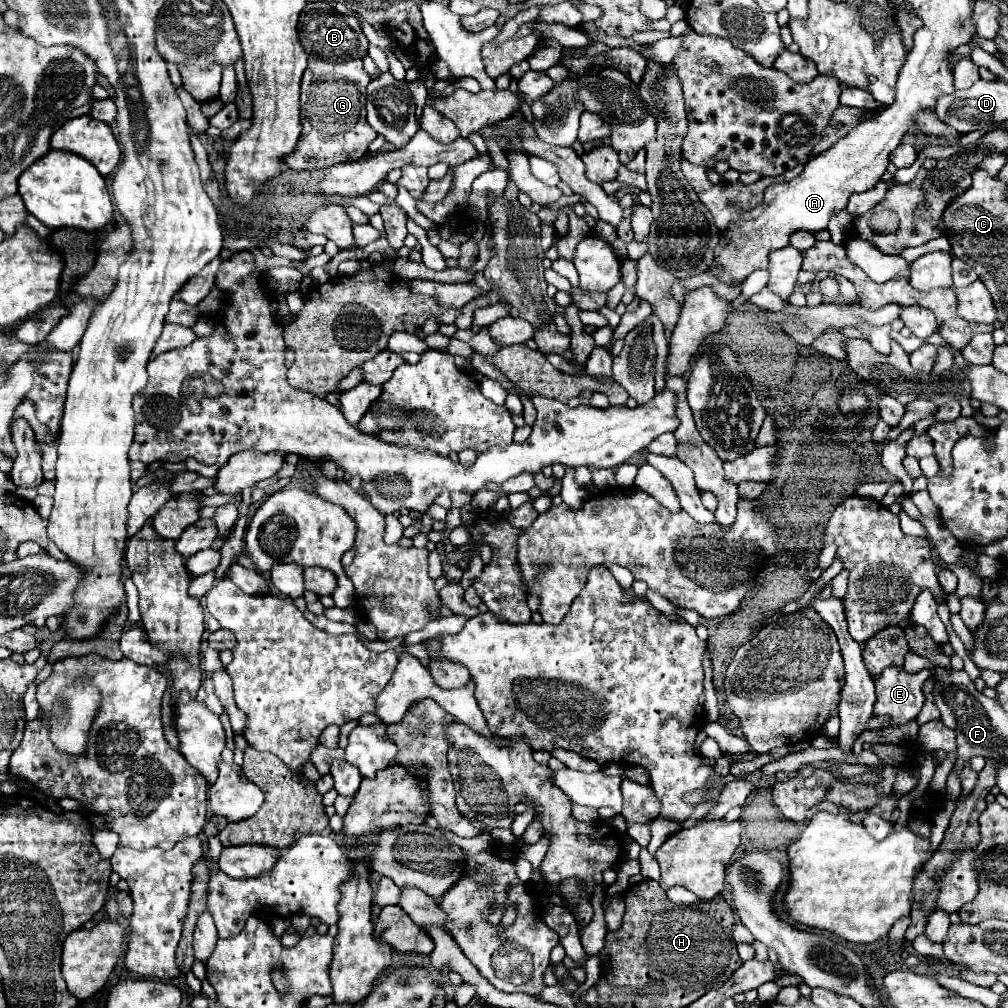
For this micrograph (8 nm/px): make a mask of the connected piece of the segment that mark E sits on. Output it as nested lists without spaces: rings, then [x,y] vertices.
[[[896,664],[886,666],[882,670],[882,674],[874,676],[874,684],[876,684],[876,692],[878,692],[878,700],[874,704],[874,716],[888,716],[890,726],[902,726],[902,724],[912,722],[926,702],[922,686],[928,680],[928,676],[930,676],[928,670],[922,670],[918,674],[908,674],[904,668],[900,668]]]

